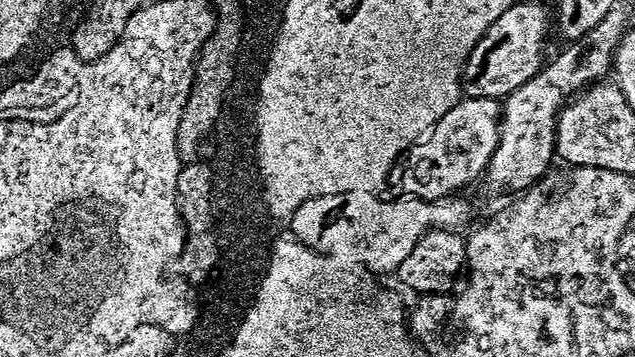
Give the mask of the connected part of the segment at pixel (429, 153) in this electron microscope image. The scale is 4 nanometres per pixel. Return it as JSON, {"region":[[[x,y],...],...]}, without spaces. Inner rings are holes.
{"region":[[[460,98],[435,125],[431,127],[426,137],[411,145],[402,157],[395,161],[391,169],[389,181],[396,188],[396,193],[417,200],[446,200],[454,197],[458,188],[471,184],[475,179],[486,173],[489,162],[493,158],[493,150],[497,150],[499,141],[499,118],[501,115],[500,101],[493,98]]]}

